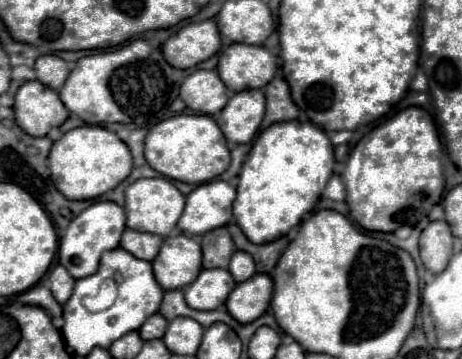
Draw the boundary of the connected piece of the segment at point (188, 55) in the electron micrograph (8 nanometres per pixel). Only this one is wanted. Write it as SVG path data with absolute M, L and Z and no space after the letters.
M206 19L200 23L188 23L180 31L176 31L162 45L162 53L172 67L190 69L220 49L220 31L214 19Z

